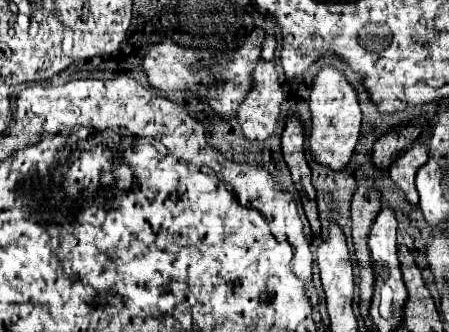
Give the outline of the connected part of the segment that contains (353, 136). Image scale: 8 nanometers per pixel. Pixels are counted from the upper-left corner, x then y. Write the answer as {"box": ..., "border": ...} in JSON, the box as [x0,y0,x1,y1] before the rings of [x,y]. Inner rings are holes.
{"box":[310,67,360,171],"border":[[[324,67],[316,79],[314,79],[314,89],[310,95],[310,111],[312,111],[312,131],[310,131],[310,153],[316,163],[332,169],[332,171],[342,171],[350,163],[358,135],[360,135],[360,105],[356,91],[346,83],[346,77],[334,69],[334,67]]]}

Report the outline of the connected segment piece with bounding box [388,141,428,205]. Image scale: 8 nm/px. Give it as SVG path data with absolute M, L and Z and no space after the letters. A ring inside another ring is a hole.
M416 141L406 153L402 153L402 155L392 163L392 169L388 171L388 173L390 173L390 179L404 191L406 201L408 201L410 205L418 205L418 191L416 191L416 185L414 185L414 177L416 177L416 171L418 171L426 161L428 161L426 143Z

